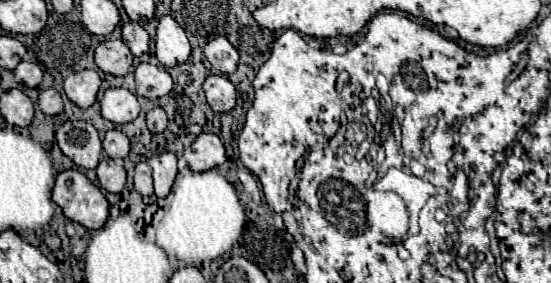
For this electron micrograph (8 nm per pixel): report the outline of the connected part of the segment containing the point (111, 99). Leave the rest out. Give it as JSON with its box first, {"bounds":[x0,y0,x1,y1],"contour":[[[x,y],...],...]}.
{"bounds":[101,87,139,125],"contour":[[[113,87],[113,89],[105,91],[105,95],[101,99],[101,111],[107,121],[125,125],[125,123],[131,123],[133,119],[137,119],[139,103],[137,103],[137,97],[129,89]]]}

